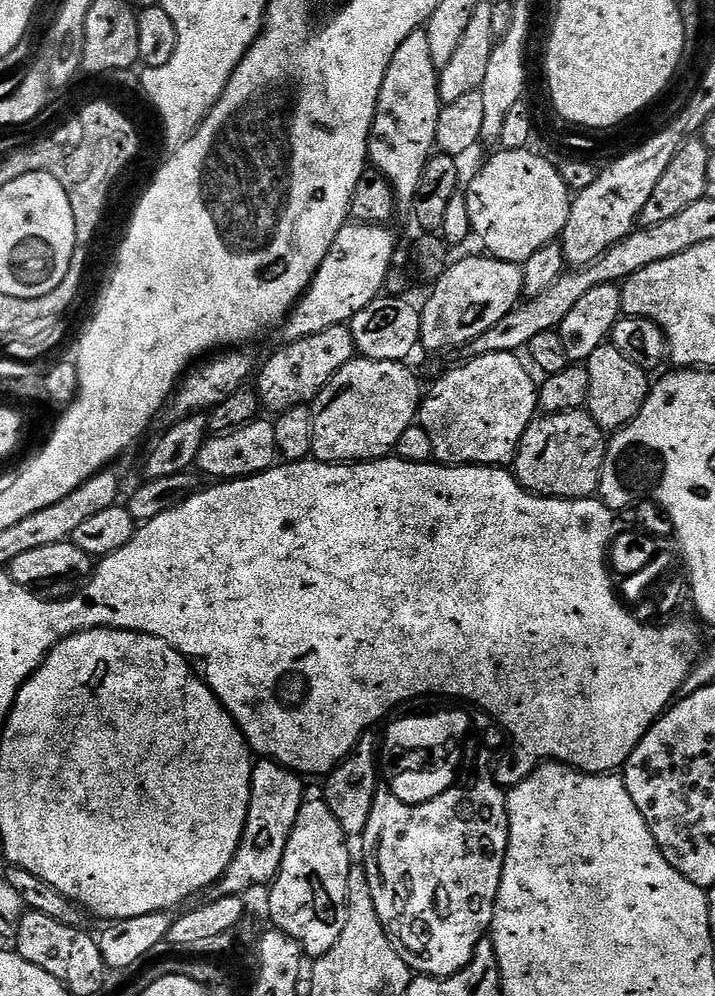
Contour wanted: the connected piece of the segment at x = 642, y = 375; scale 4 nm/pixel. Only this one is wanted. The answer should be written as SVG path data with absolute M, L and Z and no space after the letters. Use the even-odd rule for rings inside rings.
M611 342L598 346L598 350L590 354L586 367L590 374L590 394L586 411L601 430L615 434L625 428L642 410L650 391L649 373L630 362L630 358L626 358L626 354L622 354L622 350L615 348Z

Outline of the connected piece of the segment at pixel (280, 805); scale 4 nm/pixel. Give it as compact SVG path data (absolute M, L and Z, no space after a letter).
M260 758L253 763L246 826L236 857L230 862L221 880L214 885L216 896L244 896L259 884L271 885L280 873L282 854L286 854L286 842L294 830L298 810L305 799L305 787L305 781L297 773L274 760Z

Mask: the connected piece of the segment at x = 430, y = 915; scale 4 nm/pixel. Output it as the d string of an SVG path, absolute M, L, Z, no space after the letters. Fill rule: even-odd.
M485 778L479 786L472 784L472 788L456 788L456 792L448 792L448 796L440 796L440 800L432 800L432 804L420 802L420 808L408 808L408 804L400 804L394 796L388 796L388 792L376 792L374 798L374 810L370 810L370 822L366 826L362 837L364 843L364 856L367 861L363 865L370 882L370 894L374 898L374 906L378 910L378 918L402 962L411 968L413 973L421 976L453 976L472 963L476 956L476 947L485 939L486 933L492 927L494 918L494 906L498 898L498 886L504 869L504 859L508 849L508 801L505 789L496 783L495 779Z

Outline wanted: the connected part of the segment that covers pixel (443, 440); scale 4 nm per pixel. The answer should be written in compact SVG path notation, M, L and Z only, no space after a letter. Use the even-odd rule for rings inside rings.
M514 352L482 354L465 359L465 364L452 368L423 397L418 423L430 434L433 457L449 466L508 466L516 459L516 450L526 430L538 416L538 384L528 373L521 357Z

